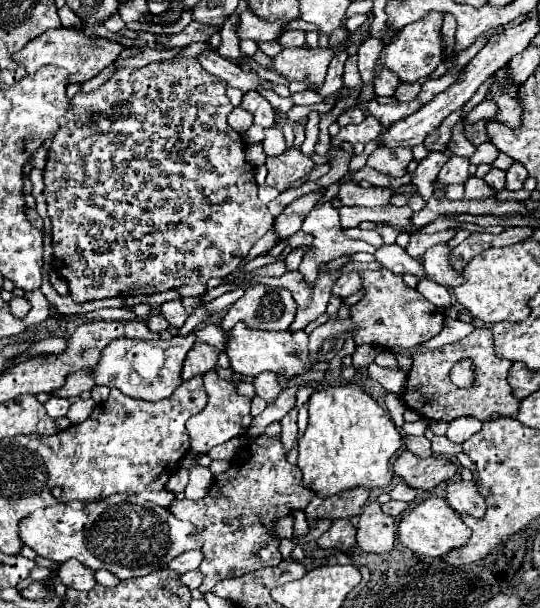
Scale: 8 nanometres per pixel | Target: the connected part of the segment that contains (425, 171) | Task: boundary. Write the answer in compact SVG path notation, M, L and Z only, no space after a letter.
M445 146L445 150L433 150L429 152L417 166L415 170L415 178L413 184L417 184L417 194L421 194L425 200L429 200L429 196L433 194L431 182L437 178L441 166L451 158L449 148Z

